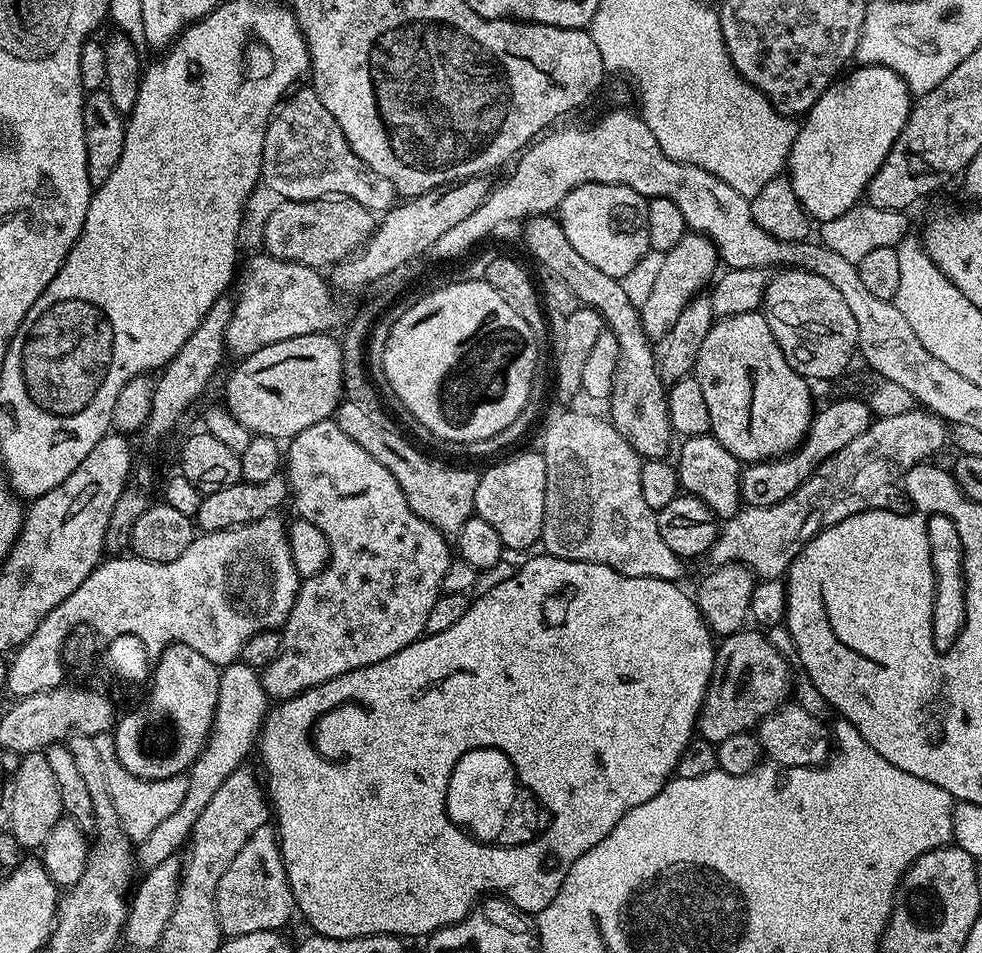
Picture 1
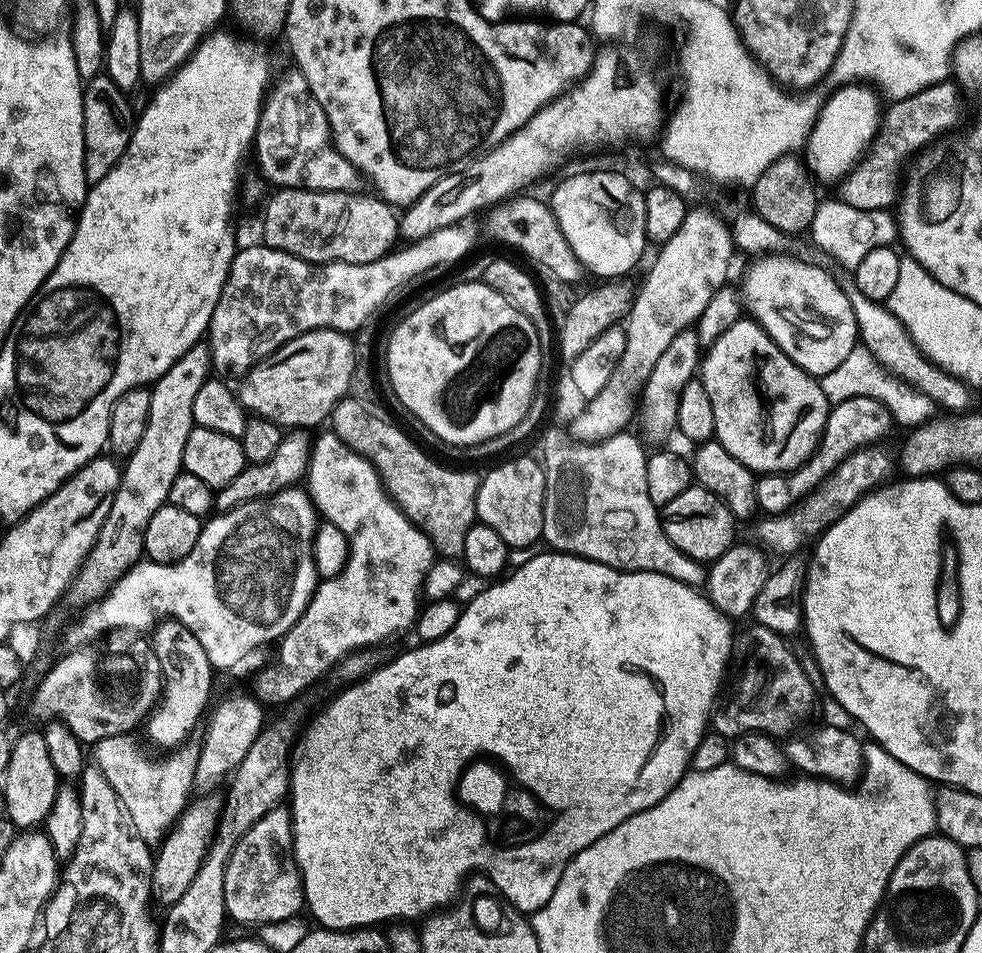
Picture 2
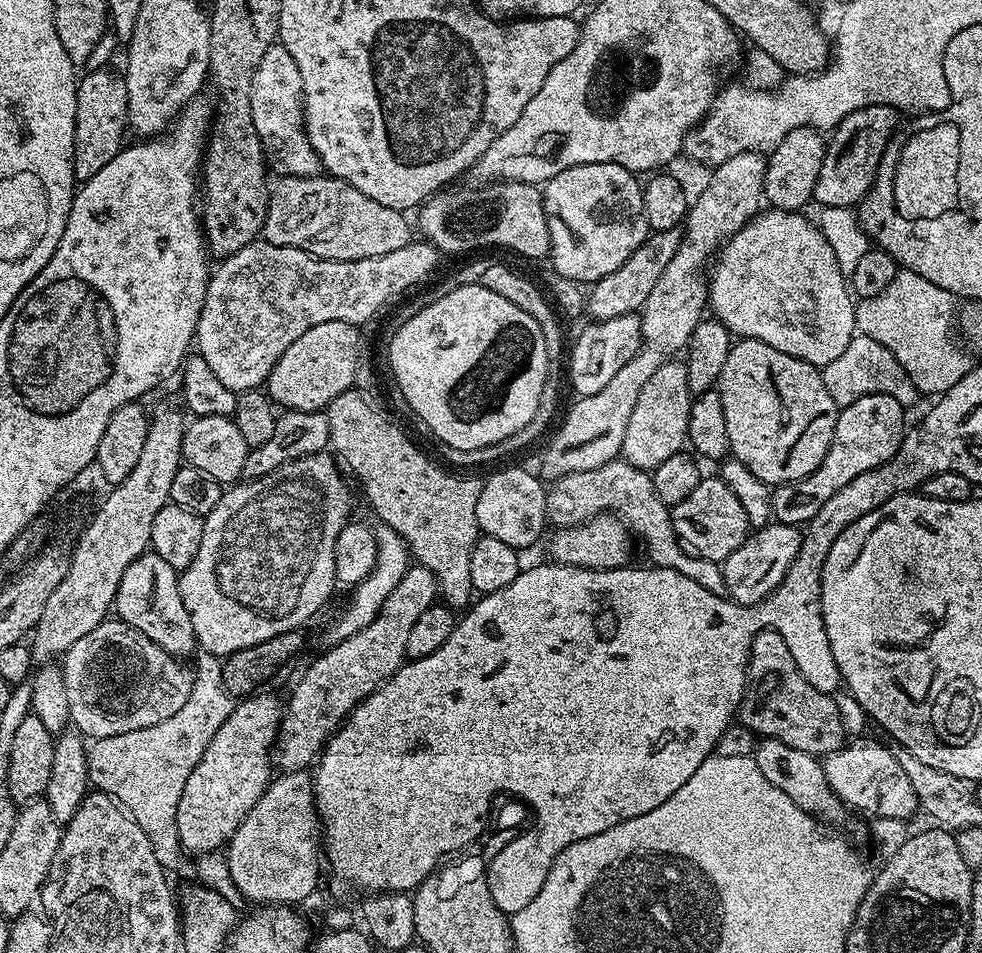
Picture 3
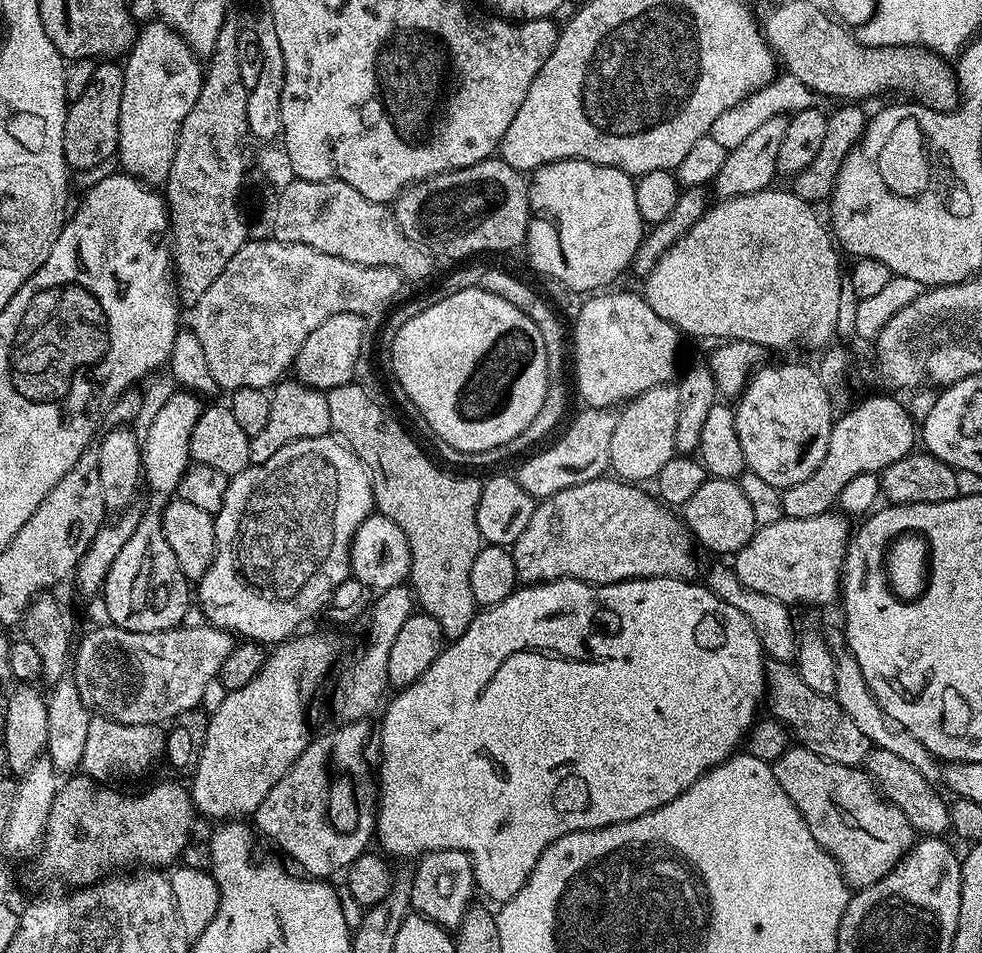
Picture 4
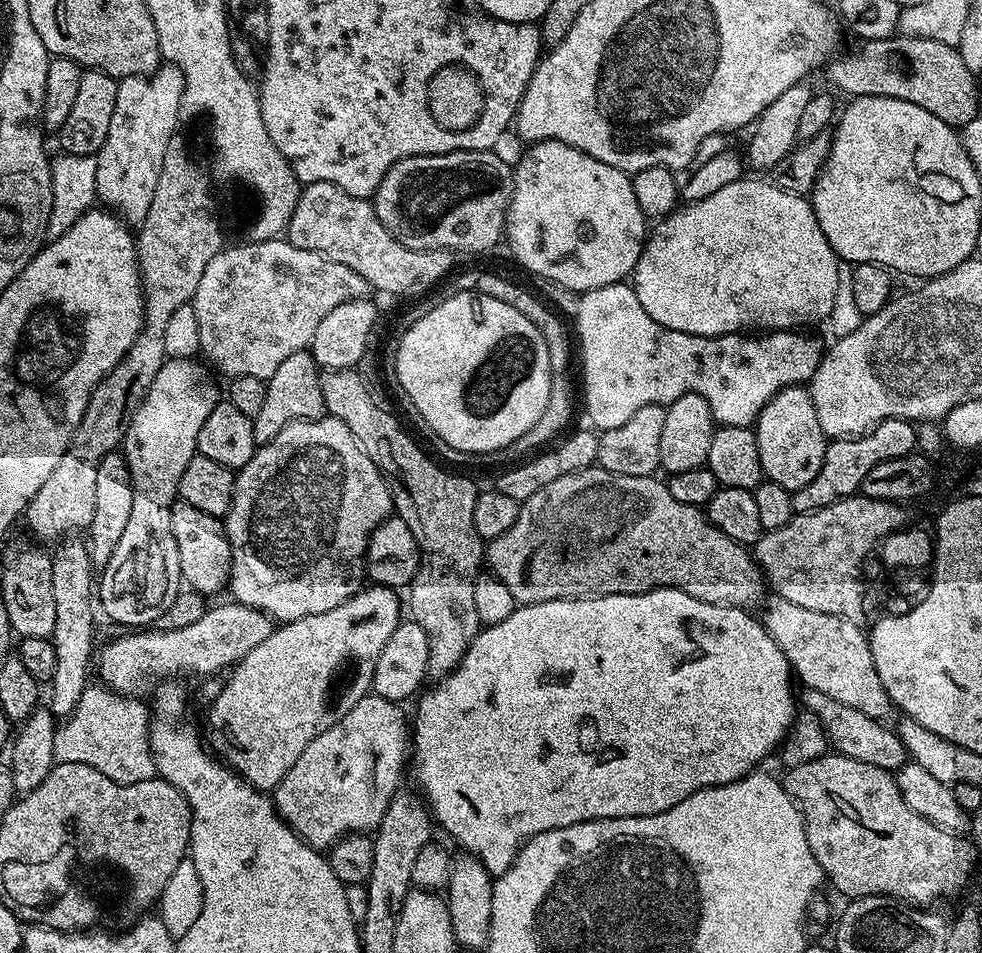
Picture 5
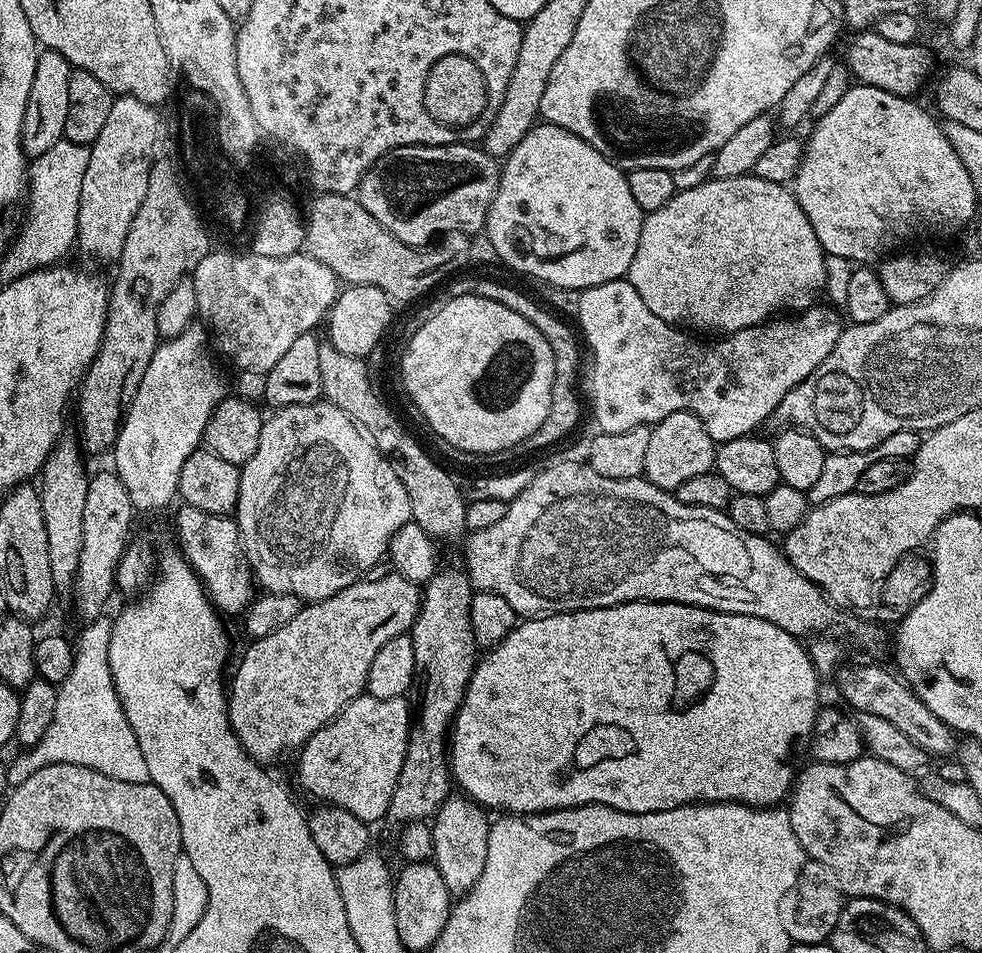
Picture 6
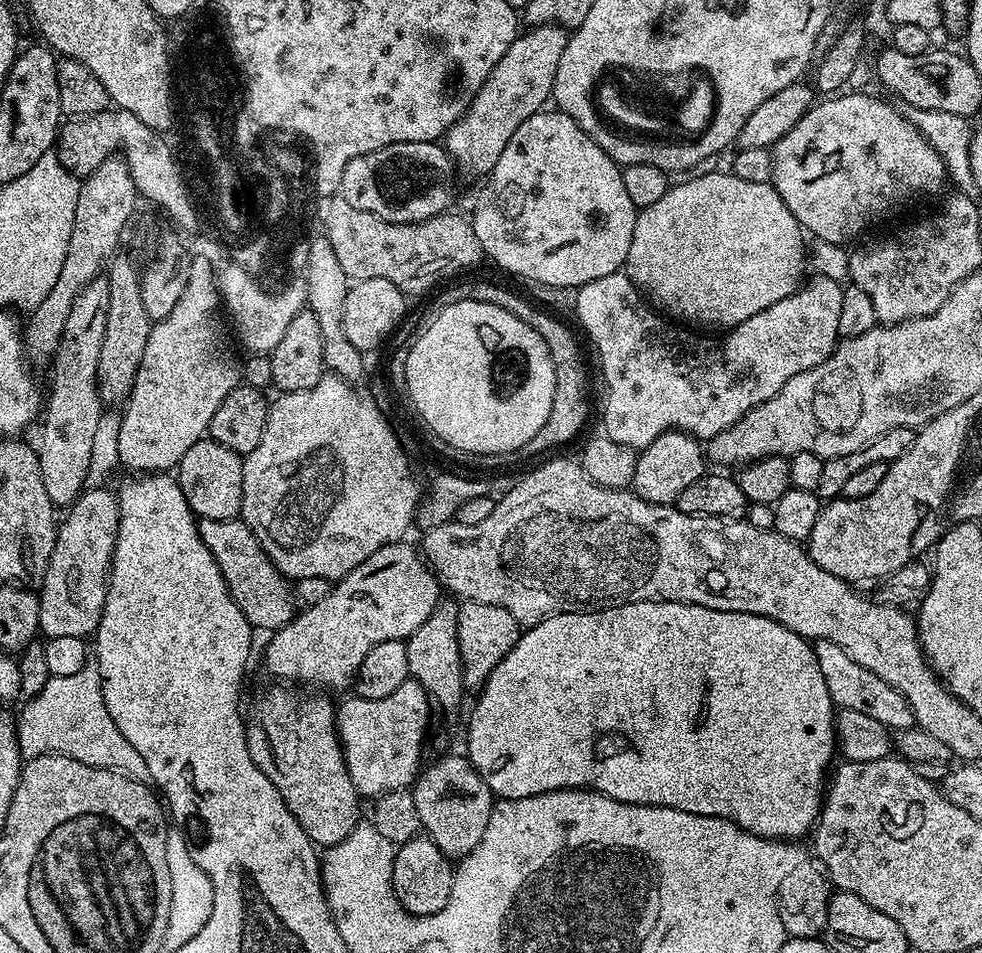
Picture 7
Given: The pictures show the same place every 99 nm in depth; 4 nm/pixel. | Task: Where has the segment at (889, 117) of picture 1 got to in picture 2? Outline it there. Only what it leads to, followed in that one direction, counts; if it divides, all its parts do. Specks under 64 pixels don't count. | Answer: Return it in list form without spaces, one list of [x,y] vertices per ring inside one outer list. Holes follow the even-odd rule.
[[[845,85],[835,89],[832,97],[823,101],[820,114],[806,145],[806,163],[817,181],[837,181],[868,151],[880,128],[882,104],[876,101],[877,93],[863,85]]]

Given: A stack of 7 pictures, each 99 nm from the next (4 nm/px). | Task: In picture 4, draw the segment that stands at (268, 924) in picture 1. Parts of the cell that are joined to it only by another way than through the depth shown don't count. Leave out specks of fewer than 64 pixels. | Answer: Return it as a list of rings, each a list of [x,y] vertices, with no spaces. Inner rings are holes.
[[[356,720],[353,724],[341,723],[340,729],[336,733],[324,732],[320,737],[309,739],[306,750],[302,750],[302,754],[290,766],[290,770],[286,770],[286,774],[282,774],[282,782],[278,782],[278,786],[274,786],[274,790],[270,790],[270,794],[266,794],[266,798],[262,798],[262,806],[258,806],[258,810],[254,814],[254,828],[261,837],[264,836],[276,848],[281,848],[298,867],[301,873],[307,874],[312,878],[332,878],[335,872],[343,873],[357,858],[364,853],[369,847],[368,843],[373,843],[374,833],[376,831],[376,818],[378,815],[378,780],[374,775],[374,768],[368,765],[368,756],[364,751],[368,748],[368,739],[373,739],[374,732],[368,729],[369,721]]]

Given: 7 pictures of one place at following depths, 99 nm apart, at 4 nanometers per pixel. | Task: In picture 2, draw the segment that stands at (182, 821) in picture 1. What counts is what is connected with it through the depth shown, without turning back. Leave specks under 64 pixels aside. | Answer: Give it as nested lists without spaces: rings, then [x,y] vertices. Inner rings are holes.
[[[248,694],[232,696],[217,706],[208,724],[204,742],[201,741],[200,744],[199,760],[194,778],[195,785],[199,789],[201,787],[210,788],[216,785],[224,775],[225,779],[235,771],[266,722],[262,711],[264,711],[263,705]]]

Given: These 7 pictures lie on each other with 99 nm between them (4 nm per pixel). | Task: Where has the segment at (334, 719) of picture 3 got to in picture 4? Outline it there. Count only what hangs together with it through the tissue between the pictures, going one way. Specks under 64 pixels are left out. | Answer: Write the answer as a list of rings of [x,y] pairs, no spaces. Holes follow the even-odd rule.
[[[399,584],[386,589],[373,599],[368,620],[368,637],[360,648],[360,653],[335,673],[332,684],[332,712],[337,721],[353,724],[356,720],[371,717],[376,707],[379,709],[380,695],[389,691],[386,661],[390,658],[390,646],[394,646],[394,638],[402,631],[406,618],[410,618],[414,611],[414,593],[411,587]],[[372,616],[372,617],[371,617]],[[341,671],[341,672],[340,672]],[[340,672],[340,673],[339,673]],[[380,704],[380,705],[379,705]]]

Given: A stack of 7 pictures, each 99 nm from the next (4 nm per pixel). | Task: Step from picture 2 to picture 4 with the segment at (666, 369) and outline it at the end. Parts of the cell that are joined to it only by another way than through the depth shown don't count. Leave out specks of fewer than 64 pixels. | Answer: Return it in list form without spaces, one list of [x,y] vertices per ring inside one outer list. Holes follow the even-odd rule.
[[[673,385],[652,387],[629,401],[617,415],[613,439],[610,441],[609,469],[627,483],[653,481],[660,469],[676,454],[678,416],[679,392]]]

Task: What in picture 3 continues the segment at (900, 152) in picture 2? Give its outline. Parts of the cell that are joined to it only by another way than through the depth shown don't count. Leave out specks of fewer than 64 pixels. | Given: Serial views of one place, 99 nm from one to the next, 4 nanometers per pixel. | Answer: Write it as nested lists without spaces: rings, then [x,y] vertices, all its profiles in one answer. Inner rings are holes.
[[[875,104],[854,110],[840,123],[836,145],[829,147],[824,153],[822,170],[818,170],[818,182],[814,182],[813,201],[821,209],[828,207],[844,207],[851,209],[859,205],[866,193],[872,189],[878,166],[882,162],[882,154],[888,141],[898,131],[896,124],[897,109],[889,104]]]

